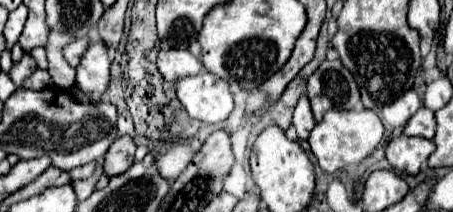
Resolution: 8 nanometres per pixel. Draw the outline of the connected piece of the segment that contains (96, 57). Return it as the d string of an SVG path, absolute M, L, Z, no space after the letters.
M91 40L81 58L81 64L77 66L77 86L91 94L91 102L99 102L109 84L111 58L107 46L103 44L105 42L101 40Z

